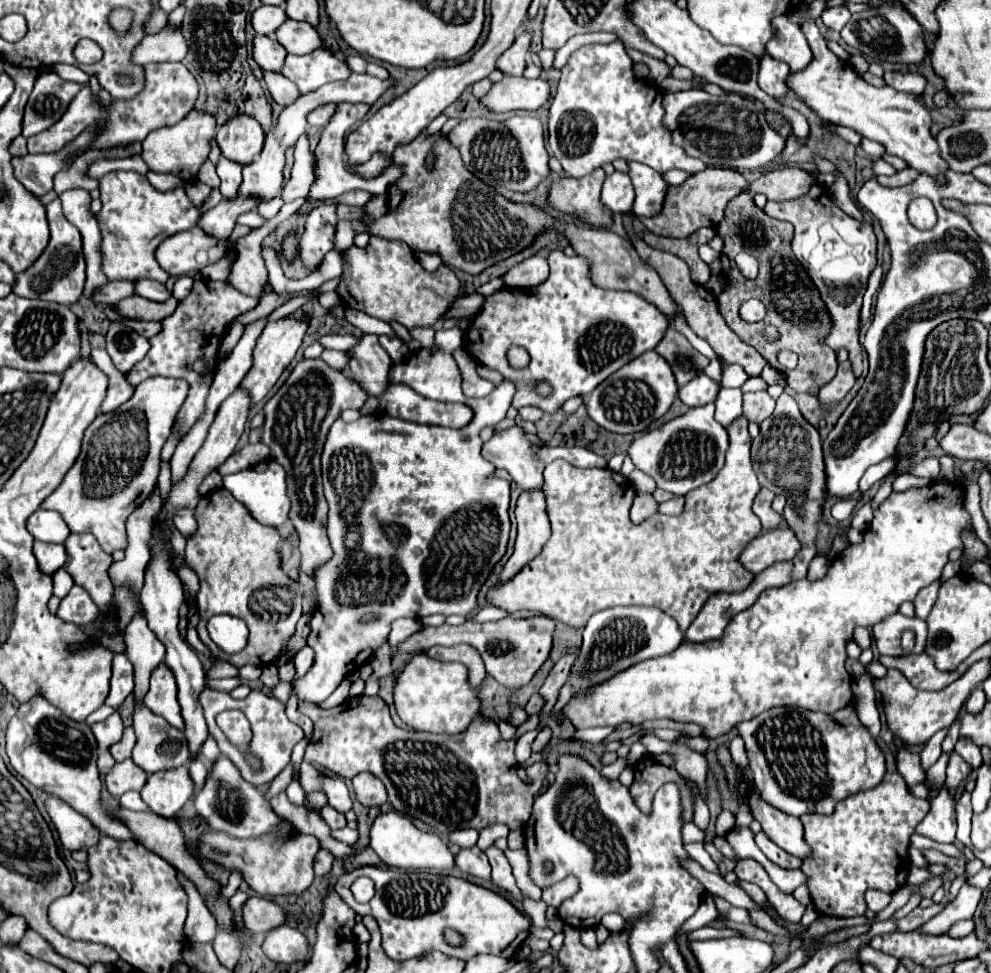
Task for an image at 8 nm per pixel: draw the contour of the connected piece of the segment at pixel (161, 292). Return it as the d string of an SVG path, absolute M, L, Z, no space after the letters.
M136 279L134 293L142 295L144 299L150 299L150 301L166 301L172 295L162 283L152 281L152 279Z

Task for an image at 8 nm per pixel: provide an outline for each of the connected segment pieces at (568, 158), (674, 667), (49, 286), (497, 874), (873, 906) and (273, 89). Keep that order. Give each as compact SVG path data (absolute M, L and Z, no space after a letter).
M620 41L610 45L586 45L572 53L562 67L558 91L550 105L548 145L570 177L582 177L616 157L644 163L658 173L670 169L698 173L706 169L704 161L688 157L680 147L672 145L670 131L662 127L662 117L662 91L636 81L632 59Z
M934 483L922 489L908 489L904 493L892 493L874 513L874 519L870 523L870 529L864 535L864 541L858 545L850 545L828 569L824 579L818 581L808 581L808 579L800 579L794 583L788 583L786 587L774 587L774 589L766 589L760 593L760 597L756 599L756 603L752 607L748 607L746 611L738 613L732 617L732 621L728 623L728 627L724 629L722 639L716 641L704 641L704 643L690 643L690 641L682 641L678 645L676 651L668 653L666 657L656 657L650 661L642 661L638 665L632 665L630 669L618 673L618 677L612 677L610 681L606 681L606 685L598 685L598 689L594 689L592 693L586 695L574 695L572 701L564 707L564 715L566 719L576 727L576 729L584 729L584 727L604 727L604 725L620 725L624 721L630 721L632 725L638 725L642 721L648 719L674 719L674 721L686 721L686 723L698 723L704 727L704 737L720 737L724 733L728 733L736 723L740 721L748 721L758 717L758 713L770 709L770 707L778 707L778 705L790 705L790 707L802 707L802 709L810 709L810 711L822 711L822 713L834 713L838 709L842 709L850 699L852 699L852 689L850 689L850 673L846 671L844 663L846 663L846 641L852 637L852 631L856 625L874 625L894 613L898 613L898 607L904 601L914 601L914 597L918 595L918 591L922 587L928 587L930 583L934 583L940 575L944 565L948 563L948 553L952 549L962 549L962 539L960 539L960 531L970 523L970 515L966 513L964 505L964 489L960 485L952 485L952 483Z
M58 199L46 205L46 215L48 215L48 225L50 225L50 241L46 249L42 251L42 255L34 261L34 265L30 265L30 269L16 275L12 293L30 297L30 299L44 299L44 301L54 301L62 305L72 305L82 295L84 279L86 279L82 237L78 229L64 217Z
M488 847L486 855L488 855L490 865L492 865L492 883L498 889L508 891L512 895L512 899L520 903L522 901L522 893L516 887L516 881L514 881L514 875L512 875L512 869L510 869L510 863L508 863L506 855L496 847Z
M874 889L866 893L866 903L868 903L868 909L870 909L870 911L874 911L874 913L882 911L882 909L890 903L890 899L892 899L892 895L878 893L878 891L874 891Z
M262 71L262 77L264 77L264 83L272 95L272 99L286 107L290 103L294 103L298 99L298 89L294 83L290 83L290 79L286 79L282 73L276 73L276 71Z

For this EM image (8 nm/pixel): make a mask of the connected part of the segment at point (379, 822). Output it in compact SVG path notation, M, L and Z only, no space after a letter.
M398 811L380 813L370 829L370 847L376 855L390 867L398 869L428 869L428 871L448 871L454 869L454 855L448 849L448 843L442 841L436 833L420 831L408 817L400 815Z

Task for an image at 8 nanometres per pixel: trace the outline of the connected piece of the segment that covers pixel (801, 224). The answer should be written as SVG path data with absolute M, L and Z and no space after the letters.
M818 183L810 187L810 191L802 197L788 201L768 201L764 211L770 217L790 221L794 225L792 251L800 265L806 269L810 279L820 291L820 297L830 315L832 329L826 335L826 345L834 351L846 349L848 361L856 377L862 375L862 347L858 341L860 333L860 309L862 295L866 291L866 281L872 269L876 267L876 237L872 225L866 221L858 221L840 211L828 191Z

